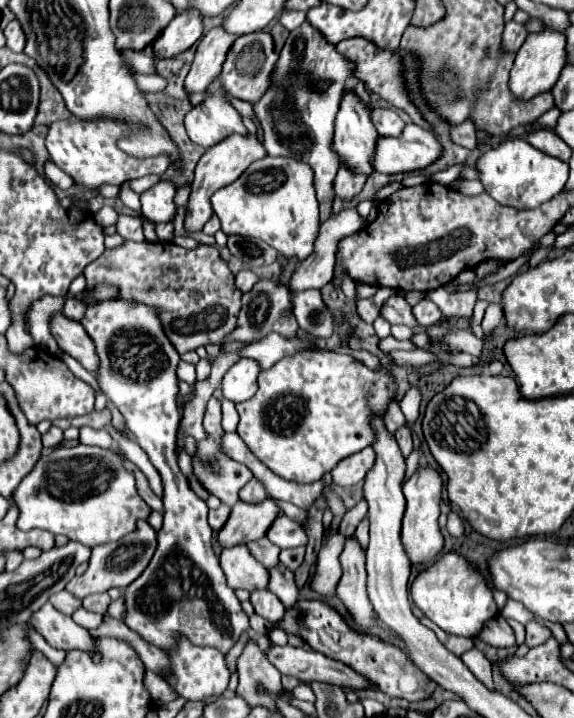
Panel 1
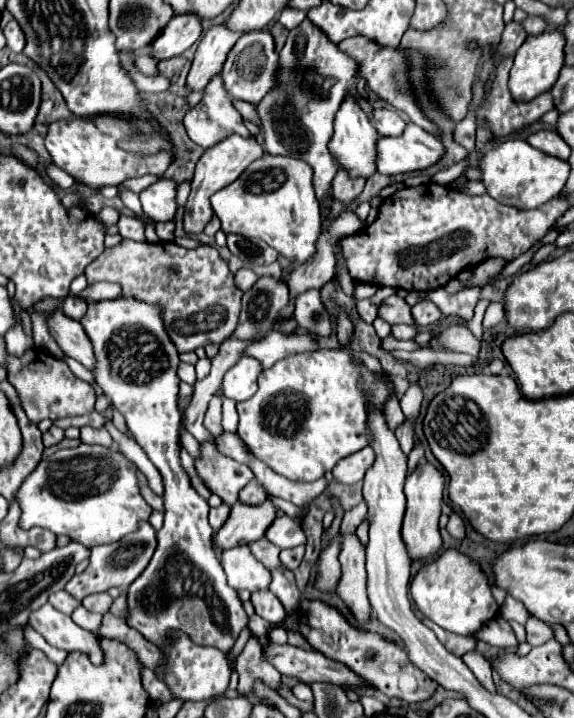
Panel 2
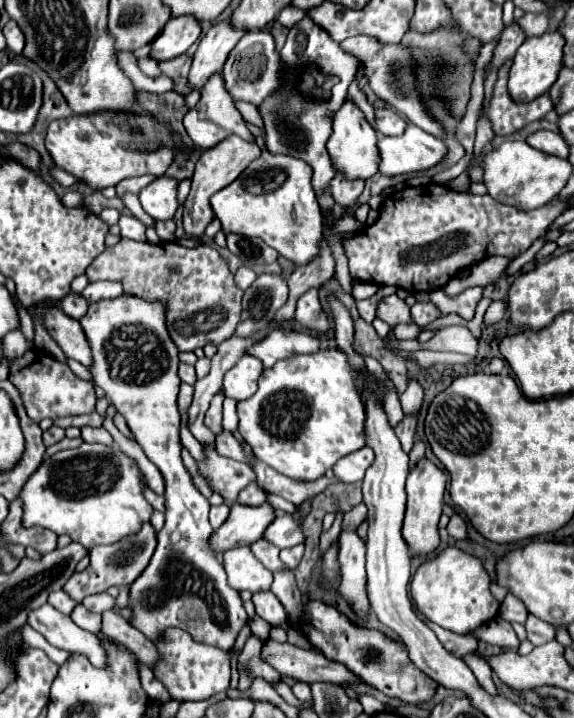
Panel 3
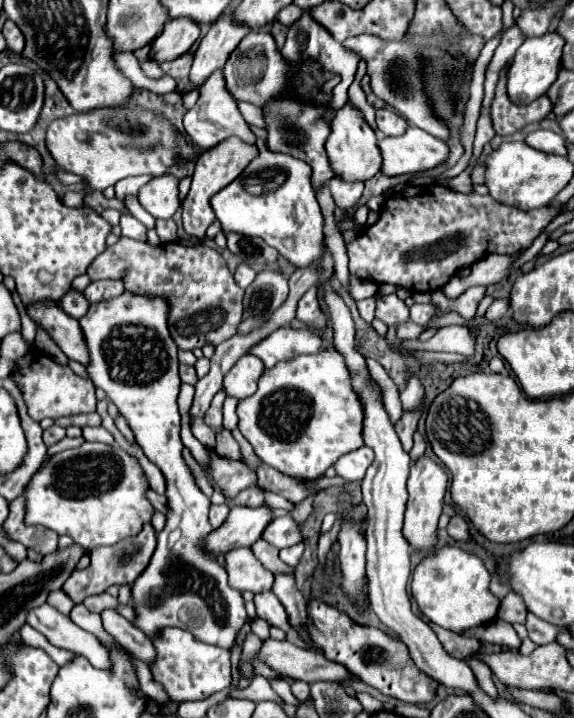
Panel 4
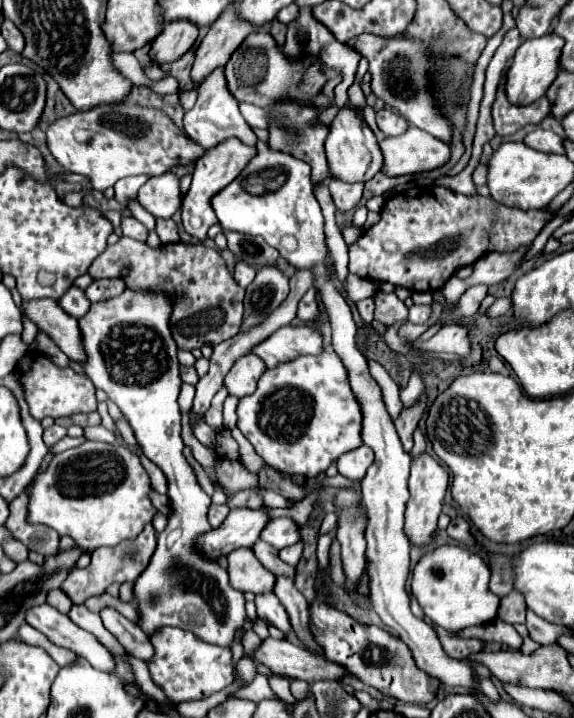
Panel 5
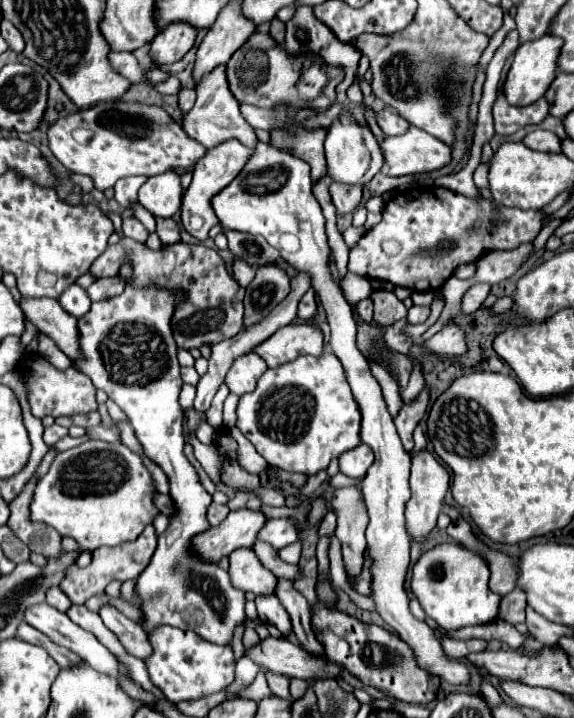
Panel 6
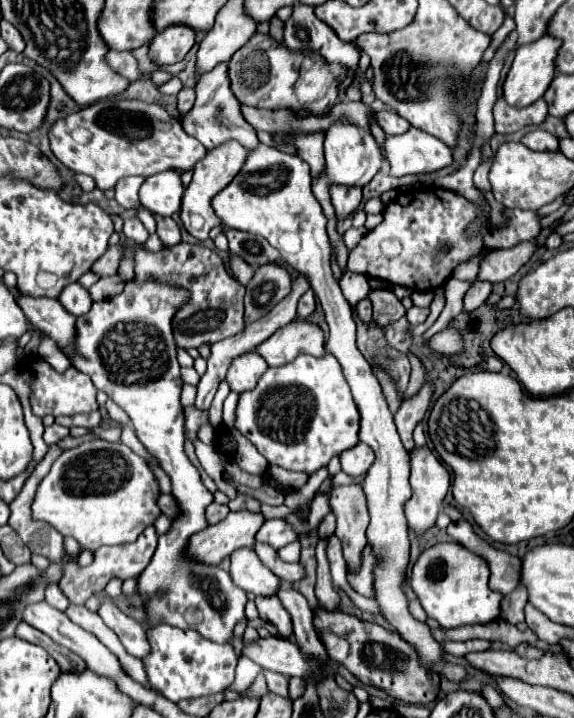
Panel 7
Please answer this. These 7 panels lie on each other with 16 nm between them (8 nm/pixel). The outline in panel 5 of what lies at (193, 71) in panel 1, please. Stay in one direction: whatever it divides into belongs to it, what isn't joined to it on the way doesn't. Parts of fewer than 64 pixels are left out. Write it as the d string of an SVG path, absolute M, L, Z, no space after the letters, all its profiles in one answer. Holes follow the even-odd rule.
M228 6L196 48L196 60L190 72L194 86L198 86L210 72L224 66L228 56L238 48L240 40L244 40L244 36L252 30L254 28L248 22L236 20L236 8Z

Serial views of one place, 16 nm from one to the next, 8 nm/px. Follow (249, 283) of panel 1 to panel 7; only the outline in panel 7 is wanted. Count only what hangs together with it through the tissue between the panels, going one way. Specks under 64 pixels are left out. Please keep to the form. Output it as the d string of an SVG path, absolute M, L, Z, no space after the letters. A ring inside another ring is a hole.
M232 256L232 274L234 274L234 278L242 284L242 286L246 286L248 284L248 280L252 280L252 276L254 276L254 268L250 266L250 264L246 264L244 260L240 260L238 256Z

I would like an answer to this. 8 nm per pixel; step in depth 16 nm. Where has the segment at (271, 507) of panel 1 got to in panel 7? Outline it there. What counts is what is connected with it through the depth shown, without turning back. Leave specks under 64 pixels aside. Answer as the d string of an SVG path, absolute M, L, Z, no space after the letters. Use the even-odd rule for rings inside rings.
M230 512L220 524L208 526L190 538L188 556L204 564L220 564L236 548L252 546L262 524L262 512Z

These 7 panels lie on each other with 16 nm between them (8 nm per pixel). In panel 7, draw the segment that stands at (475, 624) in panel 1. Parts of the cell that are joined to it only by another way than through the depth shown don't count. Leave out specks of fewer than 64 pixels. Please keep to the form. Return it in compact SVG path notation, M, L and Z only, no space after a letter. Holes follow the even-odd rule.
M444 542L420 554L412 568L410 586L428 618L436 620L442 628L460 628L468 624L486 624L500 616L502 594L488 588L488 578L490 570L482 556L460 544Z

